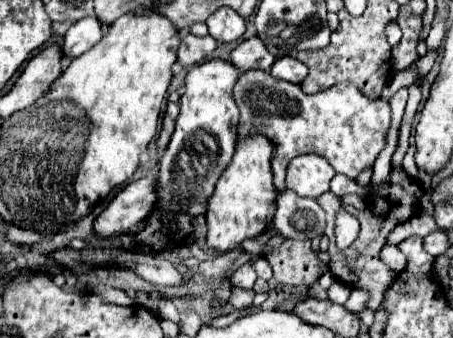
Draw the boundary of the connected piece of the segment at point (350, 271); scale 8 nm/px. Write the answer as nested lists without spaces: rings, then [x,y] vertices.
[[[393,169],[387,183],[379,191],[375,191],[373,195],[367,197],[369,209],[353,213],[359,219],[361,229],[359,229],[357,239],[347,249],[339,249],[335,245],[335,217],[337,217],[337,213],[333,213],[333,209],[327,209],[327,195],[321,195],[321,199],[317,199],[321,203],[321,207],[327,211],[327,231],[325,231],[325,235],[329,237],[329,255],[331,255],[329,271],[339,281],[343,281],[351,287],[367,289],[371,293],[371,299],[367,301],[369,309],[375,309],[375,311],[379,309],[383,295],[387,293],[389,285],[397,277],[395,271],[391,271],[387,265],[383,265],[379,261],[379,251],[387,243],[387,235],[393,231],[393,227],[399,225],[399,223],[405,223],[407,219],[411,219],[419,211],[421,195],[423,195],[423,189],[403,169]]]

